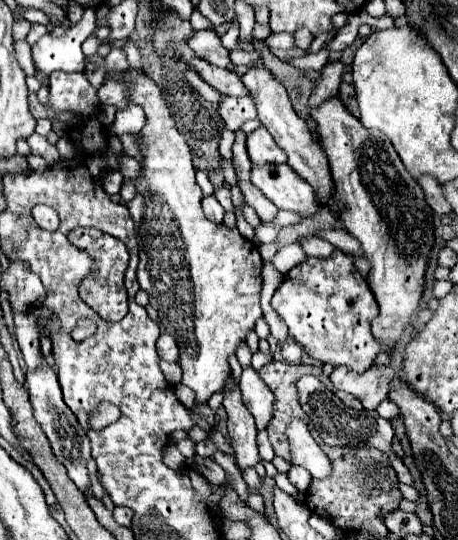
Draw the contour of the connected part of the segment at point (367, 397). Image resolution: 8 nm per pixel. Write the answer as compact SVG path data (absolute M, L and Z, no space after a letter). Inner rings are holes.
M344 365L336 367L330 375L336 389L358 397L364 409L368 411L376 409L388 397L388 387L392 377L394 377L392 367L380 367L380 369L372 367L366 373L354 373Z

